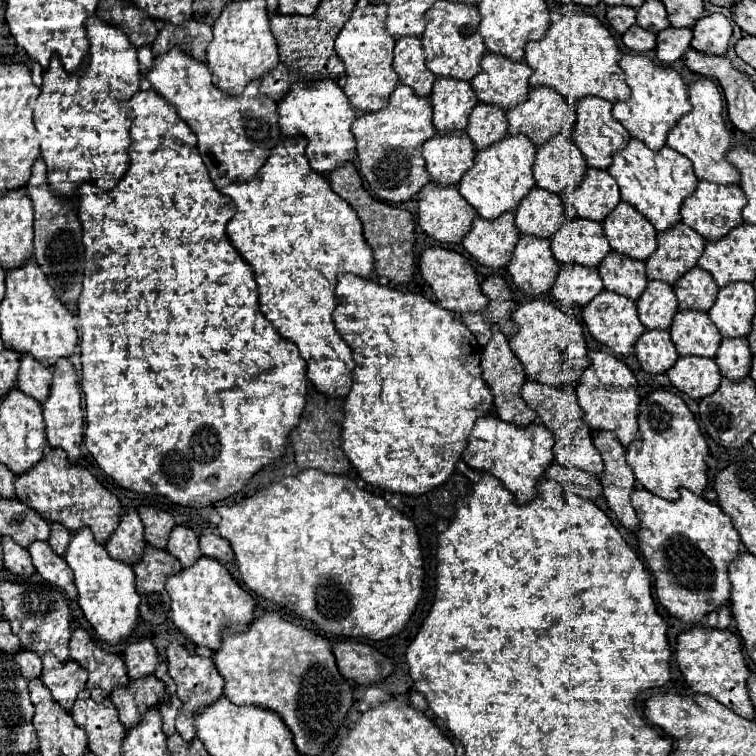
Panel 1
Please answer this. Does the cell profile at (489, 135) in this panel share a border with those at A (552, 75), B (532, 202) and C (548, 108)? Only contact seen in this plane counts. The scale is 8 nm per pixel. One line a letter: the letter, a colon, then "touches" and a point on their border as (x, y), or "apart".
A: apart
B: apart
C: touches (507, 121)

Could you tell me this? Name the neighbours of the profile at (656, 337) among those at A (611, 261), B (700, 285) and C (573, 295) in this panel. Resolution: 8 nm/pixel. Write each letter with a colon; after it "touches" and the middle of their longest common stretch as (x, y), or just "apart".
A: apart
B: apart
C: apart

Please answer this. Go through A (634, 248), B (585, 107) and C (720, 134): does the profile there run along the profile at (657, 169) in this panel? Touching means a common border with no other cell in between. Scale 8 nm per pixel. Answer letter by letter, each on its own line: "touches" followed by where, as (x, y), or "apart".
A: touches (641, 213)
B: touches (618, 151)
C: touches (685, 157)

